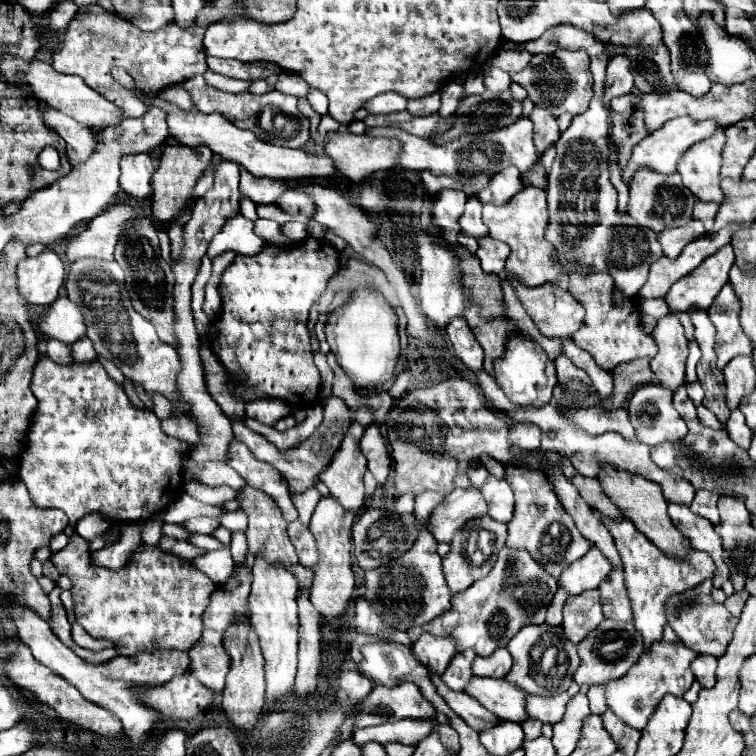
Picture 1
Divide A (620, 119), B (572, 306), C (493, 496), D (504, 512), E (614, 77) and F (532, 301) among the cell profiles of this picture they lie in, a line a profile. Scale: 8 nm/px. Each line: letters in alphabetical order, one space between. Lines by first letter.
A
B F
C D
E

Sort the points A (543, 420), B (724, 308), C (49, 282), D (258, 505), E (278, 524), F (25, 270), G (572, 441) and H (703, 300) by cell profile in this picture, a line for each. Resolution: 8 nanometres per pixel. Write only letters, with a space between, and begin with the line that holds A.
A G
B
C F
D E
H

